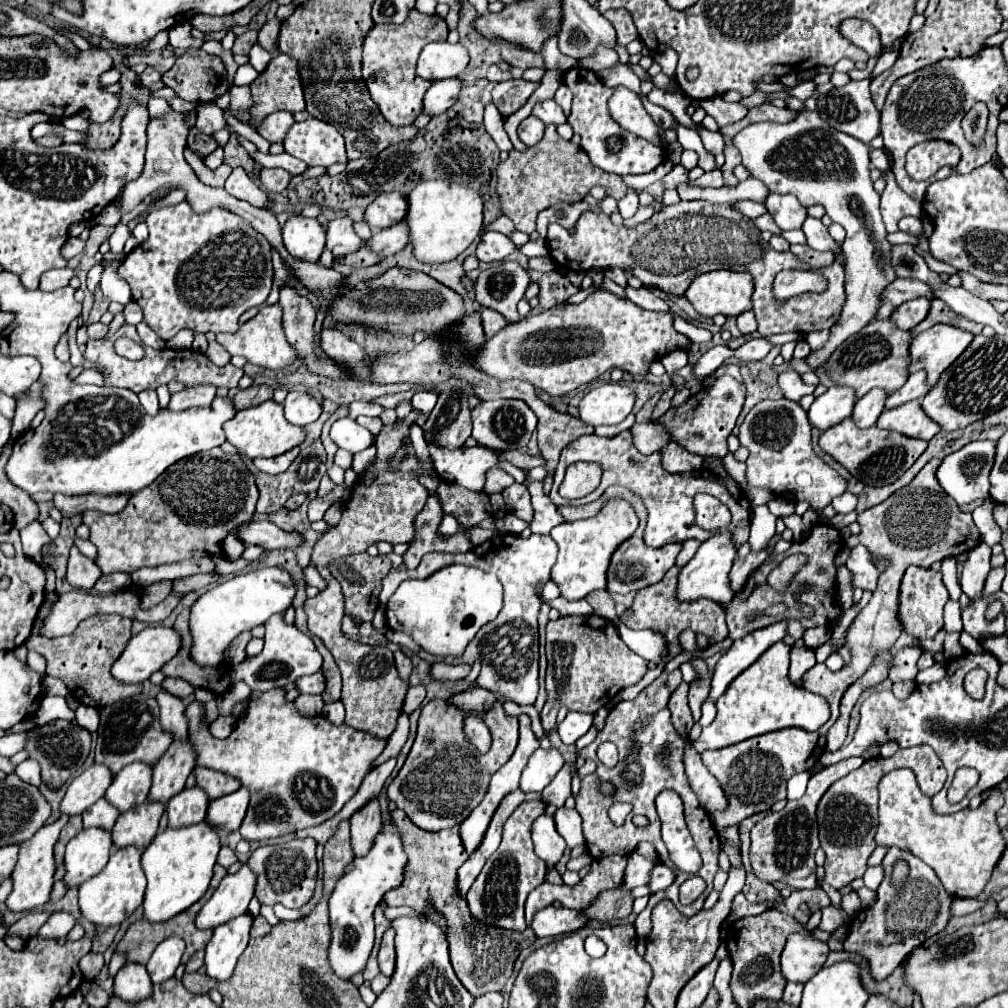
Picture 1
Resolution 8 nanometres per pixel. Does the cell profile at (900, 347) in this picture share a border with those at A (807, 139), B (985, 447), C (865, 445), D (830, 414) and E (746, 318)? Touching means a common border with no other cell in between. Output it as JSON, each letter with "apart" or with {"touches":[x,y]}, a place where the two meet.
{"A":{"touches":[846,340]},"B":"apart","C":"apart","D":{"touches":[848,387]},"E":"apart"}

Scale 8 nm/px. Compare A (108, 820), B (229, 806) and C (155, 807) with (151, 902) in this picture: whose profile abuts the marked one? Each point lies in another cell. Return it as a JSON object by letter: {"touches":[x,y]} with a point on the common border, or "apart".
{"A":"apart","B":{"touches":[211,825]},"C":{"touches":[151,841]}}

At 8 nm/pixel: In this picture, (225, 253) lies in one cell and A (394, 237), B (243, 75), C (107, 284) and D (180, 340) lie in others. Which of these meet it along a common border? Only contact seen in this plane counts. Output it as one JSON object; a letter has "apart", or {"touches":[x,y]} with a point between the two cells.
{"A":"apart","B":"apart","C":{"touches":[126,281]},"D":{"touches":[180,330]}}

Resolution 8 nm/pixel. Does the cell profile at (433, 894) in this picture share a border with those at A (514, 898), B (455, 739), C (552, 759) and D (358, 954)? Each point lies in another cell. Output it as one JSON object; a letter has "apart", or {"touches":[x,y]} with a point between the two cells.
{"A":{"touches":[481,871]},"B":{"touches":[421,827]},"C":{"touches":[529,791]},"D":{"touches":[405,854]}}

